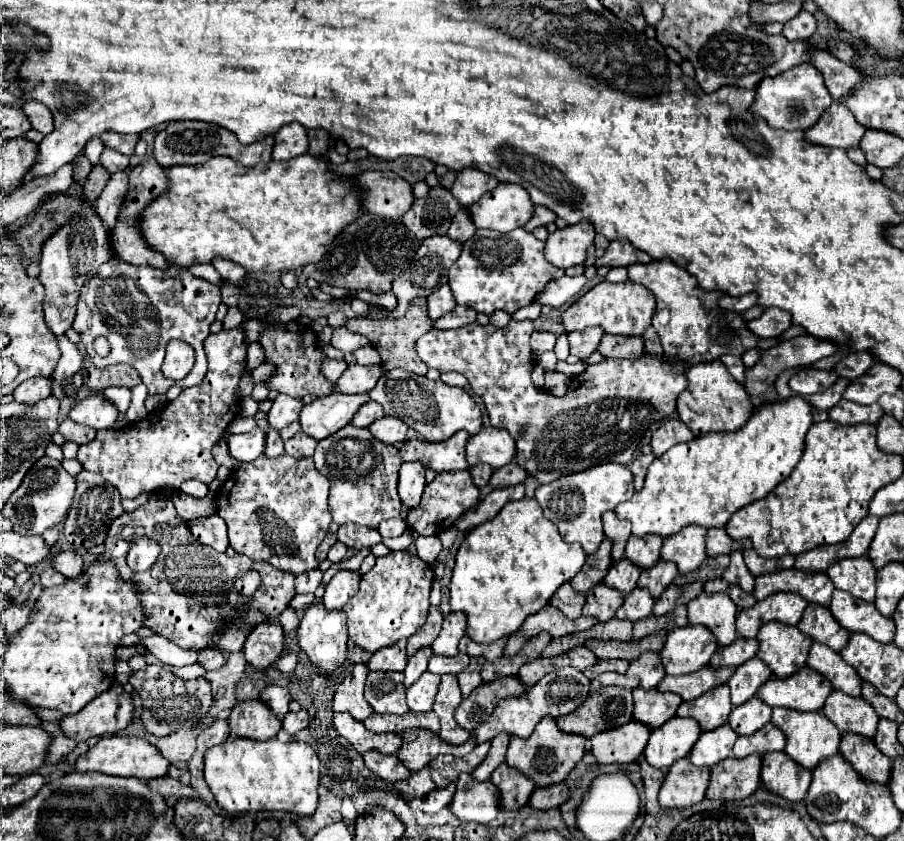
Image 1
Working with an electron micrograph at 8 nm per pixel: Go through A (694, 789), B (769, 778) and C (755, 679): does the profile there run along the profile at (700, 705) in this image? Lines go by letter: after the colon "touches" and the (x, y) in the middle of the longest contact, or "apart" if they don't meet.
A: apart
B: apart
C: touches (730, 695)

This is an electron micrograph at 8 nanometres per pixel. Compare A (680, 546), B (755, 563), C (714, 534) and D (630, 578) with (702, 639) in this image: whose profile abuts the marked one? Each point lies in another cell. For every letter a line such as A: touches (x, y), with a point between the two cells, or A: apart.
A: apart
B: apart
C: apart
D: apart

